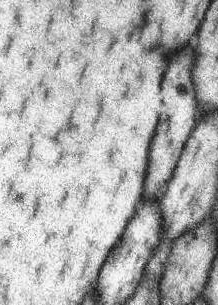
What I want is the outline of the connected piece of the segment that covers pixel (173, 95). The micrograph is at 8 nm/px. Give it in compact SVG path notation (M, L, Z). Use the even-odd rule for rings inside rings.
M182 48L180 52L176 52L176 56L172 56L172 60L168 62L168 68L162 76L160 96L162 96L162 104L164 104L164 110L166 110L166 122L164 120L158 122L156 132L154 132L154 136L150 140L150 146L148 146L147 165L144 180L141 184L140 202L154 201L157 196L161 196L159 191L172 176L172 170L174 170L180 156L184 141L195 127L197 102L191 78L186 76L190 72L190 68L192 68L192 54L190 54L188 48Z

